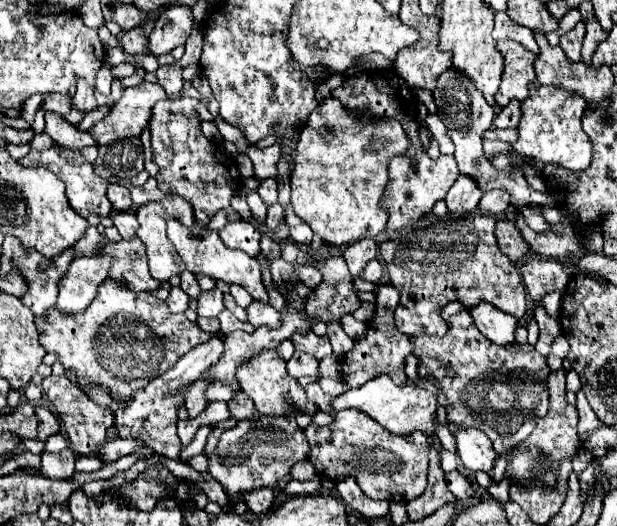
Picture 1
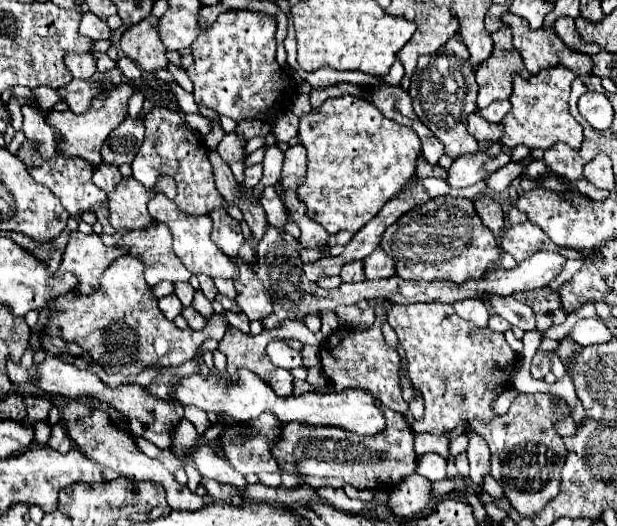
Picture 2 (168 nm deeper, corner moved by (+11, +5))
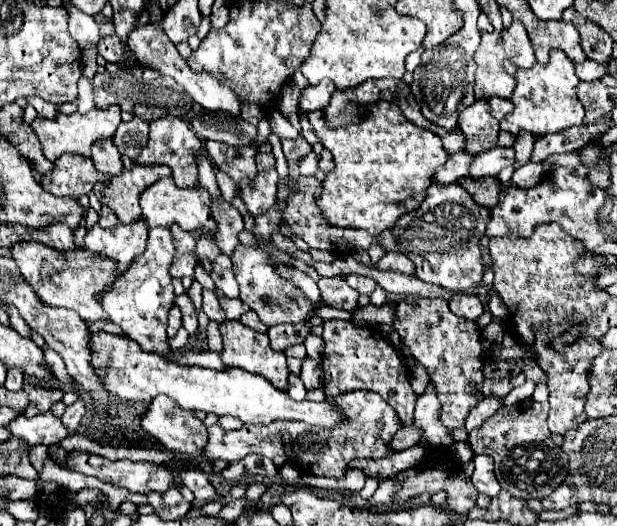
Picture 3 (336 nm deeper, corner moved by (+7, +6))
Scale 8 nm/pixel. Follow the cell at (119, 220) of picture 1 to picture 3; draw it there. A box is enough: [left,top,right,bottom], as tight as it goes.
[98,206,118,228]

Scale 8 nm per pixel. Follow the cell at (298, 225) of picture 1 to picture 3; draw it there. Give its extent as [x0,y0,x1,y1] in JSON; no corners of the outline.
[240,170,278,216]

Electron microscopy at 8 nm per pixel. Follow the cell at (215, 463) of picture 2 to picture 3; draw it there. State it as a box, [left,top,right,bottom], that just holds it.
[142,398,208,460]

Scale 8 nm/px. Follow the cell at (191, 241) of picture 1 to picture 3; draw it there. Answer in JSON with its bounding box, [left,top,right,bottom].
[140,178,222,264]

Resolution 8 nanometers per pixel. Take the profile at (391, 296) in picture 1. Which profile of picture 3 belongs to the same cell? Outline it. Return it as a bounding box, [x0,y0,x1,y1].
[322,320,416,424]

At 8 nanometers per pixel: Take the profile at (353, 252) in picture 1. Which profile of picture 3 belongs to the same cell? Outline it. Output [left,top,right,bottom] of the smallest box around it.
[346,274,376,296]

